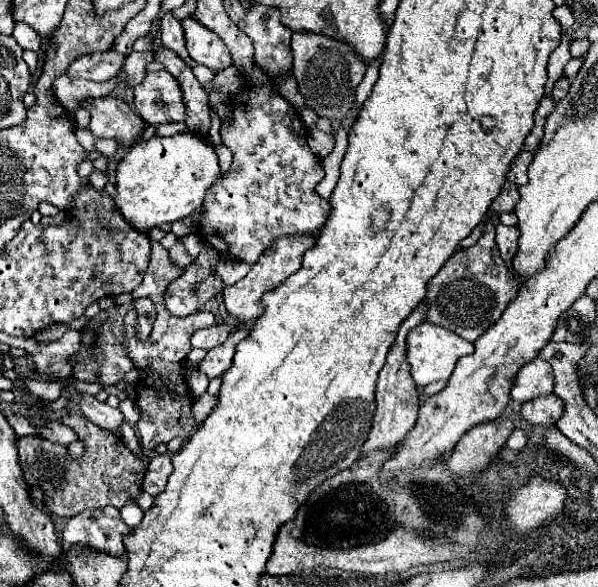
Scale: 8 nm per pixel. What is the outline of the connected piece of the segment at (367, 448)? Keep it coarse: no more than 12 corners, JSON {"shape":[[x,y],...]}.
{"shape":[[422,301],[402,321],[376,387],[366,457],[392,449],[416,423],[420,395],[406,359]]}

